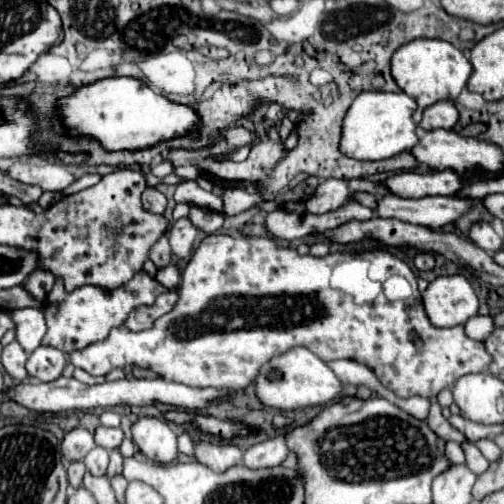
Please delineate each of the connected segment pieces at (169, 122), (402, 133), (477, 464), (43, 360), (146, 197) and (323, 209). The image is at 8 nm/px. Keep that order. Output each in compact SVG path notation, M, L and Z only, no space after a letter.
M106 78L90 86L82 86L72 96L60 100L60 116L74 136L92 136L106 150L138 150L150 148L162 140L184 136L196 130L198 116L190 106L180 106L168 98L154 94L136 78Z
M378 90L360 92L342 122L340 152L344 152L344 156L354 158L354 160L386 160L400 152L410 152L418 144L418 136L416 136L418 124L412 120L414 112L416 112L416 102L404 92L378 92Z
M464 440L462 444L462 450L466 454L466 464L472 468L472 470L486 470L488 468L488 460L482 456L482 452L478 450L478 446L470 440Z
M48 346L36 348L26 362L26 370L32 378L38 378L40 382L50 382L62 376L62 370L66 368L68 358L64 352Z
M146 188L144 192L142 192L142 206L144 206L144 210L148 210L148 212L152 212L152 214L164 214L164 210L166 210L166 196L160 192L160 190L156 190L156 188Z
M324 180L304 204L310 214L326 214L344 206L348 194L350 188L344 180Z

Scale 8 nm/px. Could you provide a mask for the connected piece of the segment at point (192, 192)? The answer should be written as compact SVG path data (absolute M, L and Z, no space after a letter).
M184 180L184 182L180 182L176 186L174 200L176 202L190 202L190 204L196 204L200 208L208 208L208 210L214 210L214 212L222 212L222 198L218 198L212 192L202 190L196 184L196 180Z

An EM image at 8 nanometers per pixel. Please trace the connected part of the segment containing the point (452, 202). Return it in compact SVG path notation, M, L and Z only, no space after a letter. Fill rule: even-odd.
M384 194L376 198L378 198L378 208L374 210L376 216L398 218L402 222L420 224L432 230L452 224L474 204L474 200L464 200L456 196L428 196L412 200L394 194Z

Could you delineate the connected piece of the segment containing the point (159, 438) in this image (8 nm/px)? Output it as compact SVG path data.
M142 416L132 424L132 440L142 456L156 464L168 464L178 456L176 434L164 418Z

